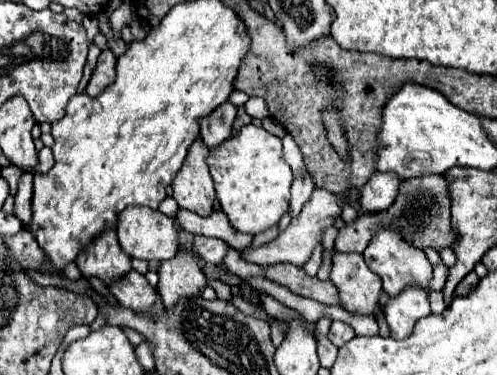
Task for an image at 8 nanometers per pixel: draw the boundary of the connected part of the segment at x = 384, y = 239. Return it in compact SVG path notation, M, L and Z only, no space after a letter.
M382 225L382 227L374 233L374 237L370 239L370 243L368 243L366 251L364 251L364 259L366 259L368 267L370 267L376 275L380 275L380 279L382 279L382 283L384 283L382 287L384 287L384 291L386 291L388 295L398 295L398 293L402 291L402 287L410 285L410 283L418 283L418 285L422 285L422 287L428 289L428 281L430 281L430 277L432 277L432 265L430 265L430 261L426 259L424 251L420 251L420 249L414 247L412 243L404 241L402 235L400 235L396 229L388 227L388 225Z

